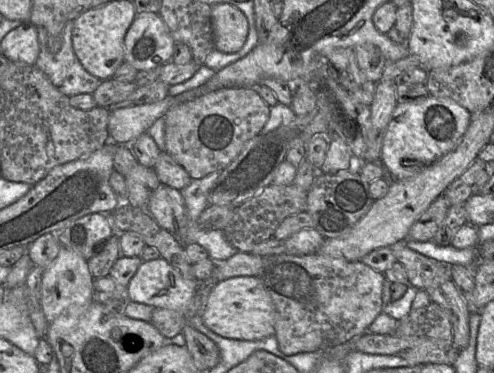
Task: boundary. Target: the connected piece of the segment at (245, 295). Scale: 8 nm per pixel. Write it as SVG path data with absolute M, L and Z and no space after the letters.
M238 276L219 282L208 296L201 317L210 330L225 338L256 340L275 334L275 307L257 276Z

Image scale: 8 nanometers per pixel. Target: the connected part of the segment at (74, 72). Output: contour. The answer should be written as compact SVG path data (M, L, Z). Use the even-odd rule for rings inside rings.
M73 22L66 23L63 29L63 43L57 53L51 53L48 49L47 30L44 27L37 27L39 55L35 62L35 66L51 83L69 97L77 94L93 94L102 82L83 67L74 52Z

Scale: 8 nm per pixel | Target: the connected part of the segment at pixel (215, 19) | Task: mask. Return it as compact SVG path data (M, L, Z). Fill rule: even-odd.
M231 3L211 6L214 48L224 52L237 52L248 35L248 21L244 13Z

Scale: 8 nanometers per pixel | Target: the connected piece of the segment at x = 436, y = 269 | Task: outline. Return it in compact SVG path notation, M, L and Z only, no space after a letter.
M406 242L391 246L398 262L405 268L410 285L422 289L436 287L451 277L451 265L428 258L410 249Z

